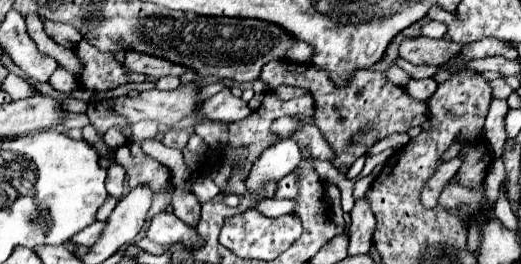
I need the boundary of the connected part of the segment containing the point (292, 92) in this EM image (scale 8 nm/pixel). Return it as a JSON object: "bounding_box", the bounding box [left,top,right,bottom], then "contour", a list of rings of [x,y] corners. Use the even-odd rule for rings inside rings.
{"bounding_box":[277,87,307,101],"contour":[[[281,87],[281,89],[277,89],[277,97],[283,99],[283,101],[301,97],[301,95],[305,95],[305,93],[307,93],[307,89],[297,89],[297,87]]]}

